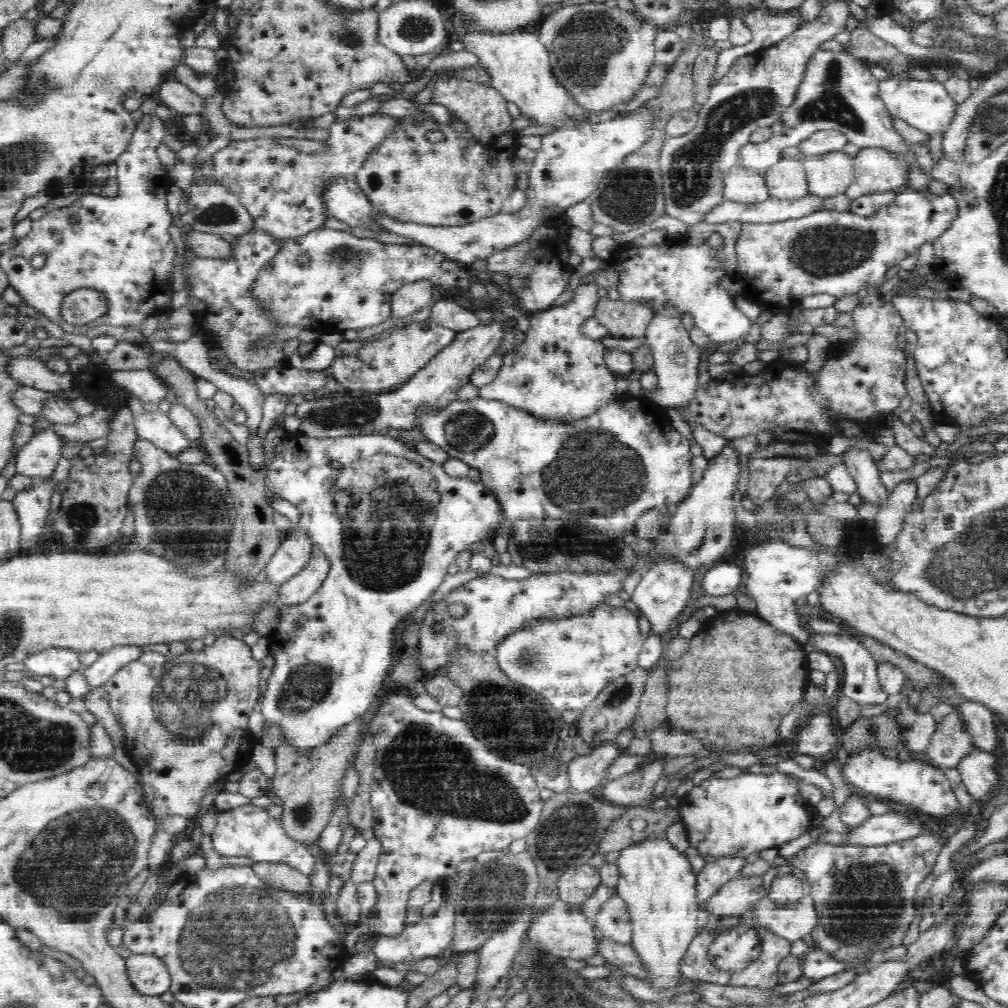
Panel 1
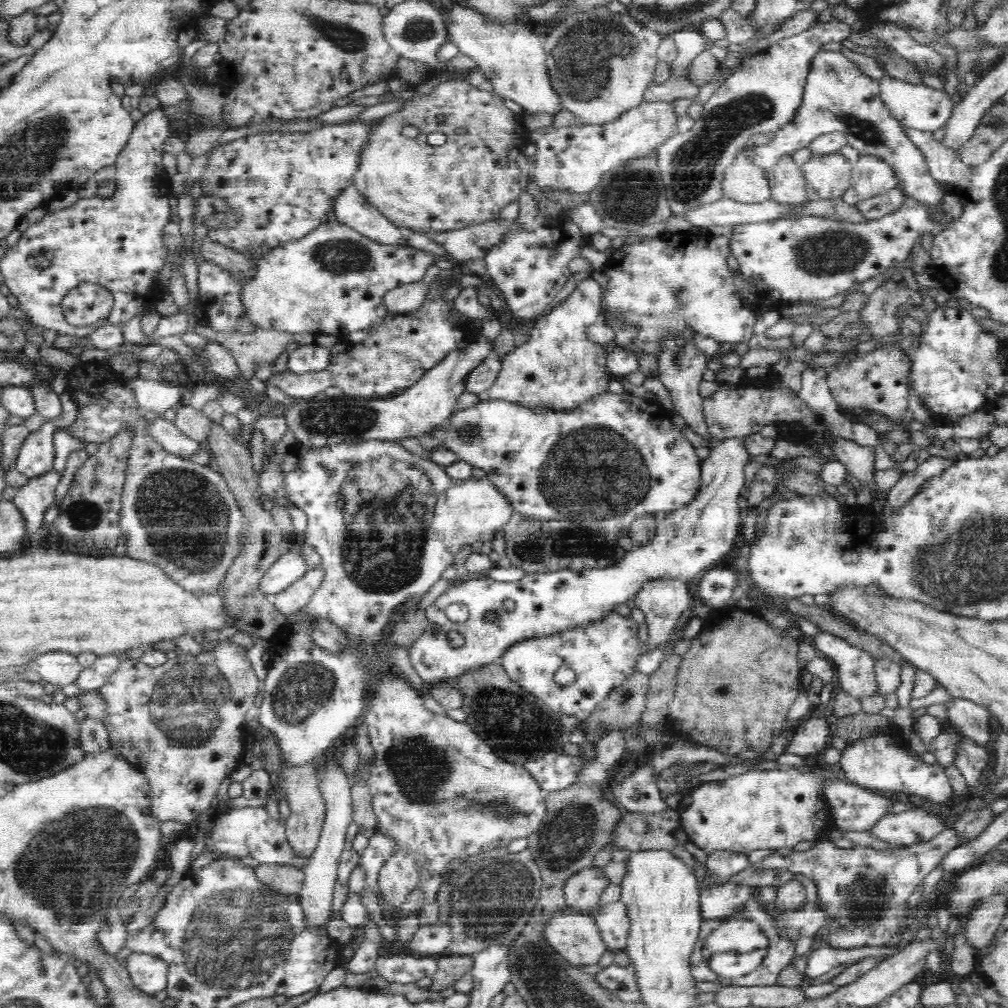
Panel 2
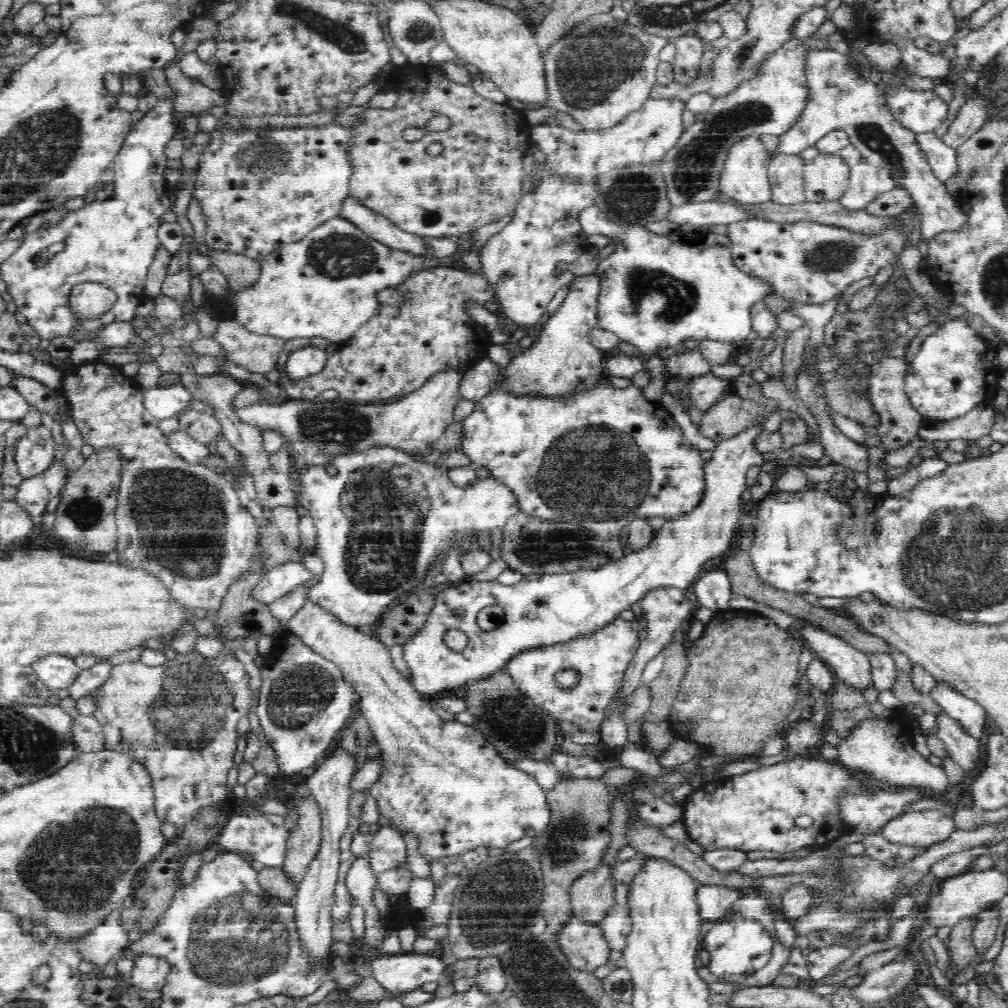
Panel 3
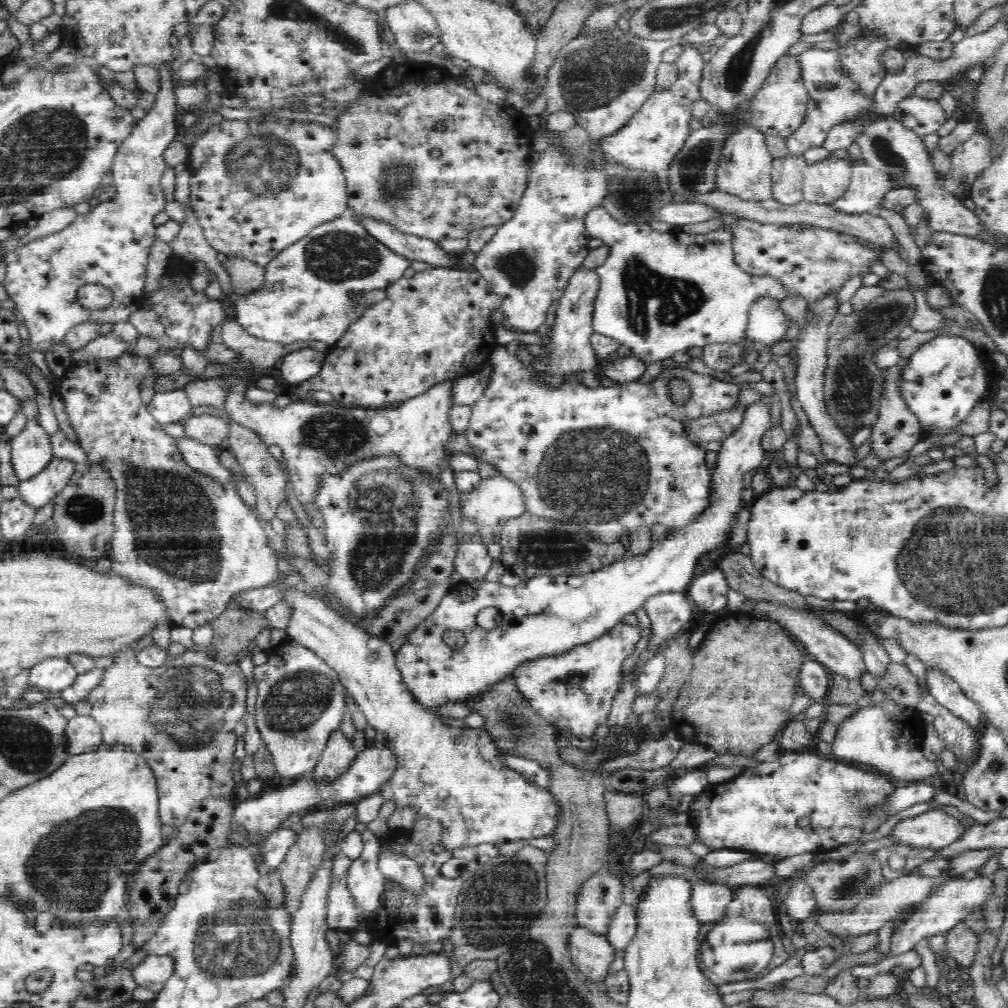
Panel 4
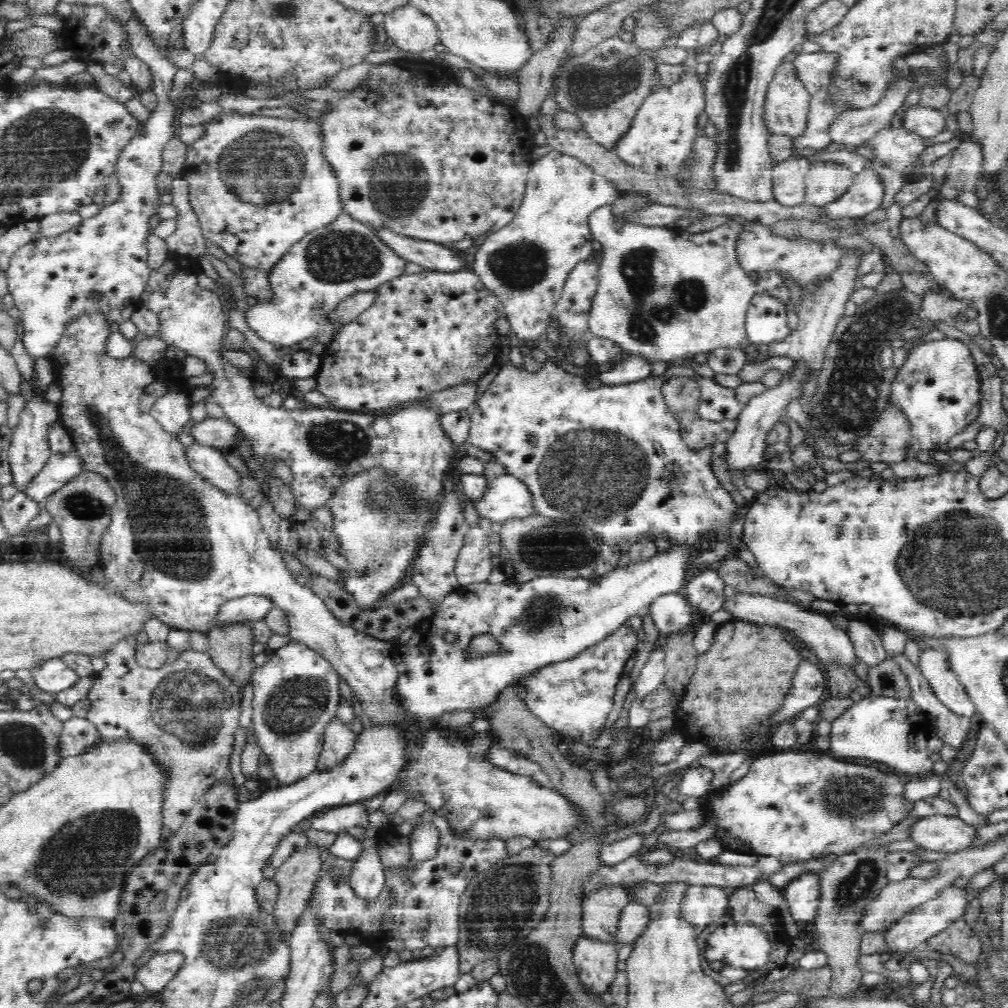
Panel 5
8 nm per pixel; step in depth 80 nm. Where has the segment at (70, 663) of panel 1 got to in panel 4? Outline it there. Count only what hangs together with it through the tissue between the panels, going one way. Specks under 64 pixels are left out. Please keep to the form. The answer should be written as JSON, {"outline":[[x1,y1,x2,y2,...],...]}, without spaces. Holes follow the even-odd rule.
{"outline":[[50,658,30,668,27,684,44,693,58,692,72,686,78,676,66,658]]}

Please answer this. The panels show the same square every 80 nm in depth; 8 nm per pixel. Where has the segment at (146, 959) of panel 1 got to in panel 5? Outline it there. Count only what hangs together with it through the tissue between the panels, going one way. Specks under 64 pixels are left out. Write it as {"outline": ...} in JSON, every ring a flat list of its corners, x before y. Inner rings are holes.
{"outline":[[179,950,153,953,148,962,135,973,145,990,162,991,185,965,186,955]]}

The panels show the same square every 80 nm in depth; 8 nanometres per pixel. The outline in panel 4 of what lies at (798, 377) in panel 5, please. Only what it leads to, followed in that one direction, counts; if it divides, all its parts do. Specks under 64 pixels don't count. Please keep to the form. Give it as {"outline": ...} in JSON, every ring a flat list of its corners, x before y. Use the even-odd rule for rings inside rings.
{"outline":[[776,392,772,396,762,395,762,398,752,404,744,406,743,418,740,426,721,442,721,449,717,452,717,466,712,469,713,481,717,488,718,499,713,507,696,524,669,534,661,543,655,543,654,548,644,556,624,559,615,562,601,571,580,576,535,576,521,581,514,587,502,585,485,579,474,582,458,582,442,598,440,605,432,616,427,617,419,626,414,628,404,645,395,652,395,663,401,674,401,680,410,693,410,699,422,707,426,713,434,713,442,707,451,704,471,706,479,701,490,689,504,684,506,680,514,679,514,674,522,670,526,664,534,664,538,660,566,656,569,652,594,643,594,640,609,634,618,624,622,624,628,614,644,607,650,598,662,592,685,592,692,580,697,559,707,552,719,548,729,538,730,526,734,516,741,510,744,503,741,499,743,490,743,475,753,469,758,470,765,456,762,437,772,428,772,406,780,400,782,394],[486,608,496,608,502,617,497,628,480,628,478,614],[446,630,462,632,466,645,462,648,450,648,443,642]]}

